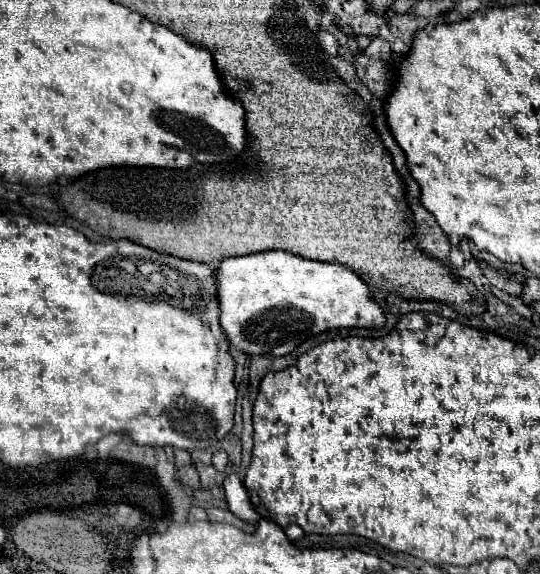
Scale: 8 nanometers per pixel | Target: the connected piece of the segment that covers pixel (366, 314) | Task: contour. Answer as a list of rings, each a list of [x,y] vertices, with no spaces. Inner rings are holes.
[[[270,250],[224,258],[214,280],[220,326],[228,342],[246,354],[284,356],[306,338],[330,328],[382,328],[386,322],[368,286],[340,264],[322,264]]]

